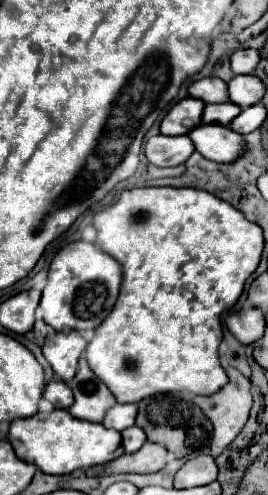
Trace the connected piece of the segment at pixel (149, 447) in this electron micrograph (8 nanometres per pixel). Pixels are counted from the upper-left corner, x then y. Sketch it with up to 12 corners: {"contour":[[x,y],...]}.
{"contour":[[147,441],[137,453],[87,469],[89,477],[157,473],[167,449]]}

